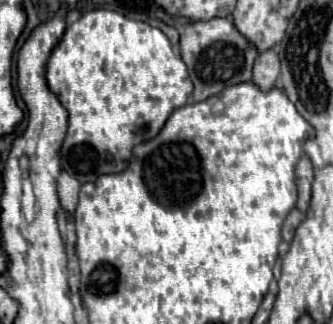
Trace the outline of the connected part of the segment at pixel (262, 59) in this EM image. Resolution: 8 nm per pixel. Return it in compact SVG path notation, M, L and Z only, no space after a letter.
M272 50L260 52L260 56L254 62L254 70L252 70L252 82L262 90L268 92L276 86L280 74L280 60Z

